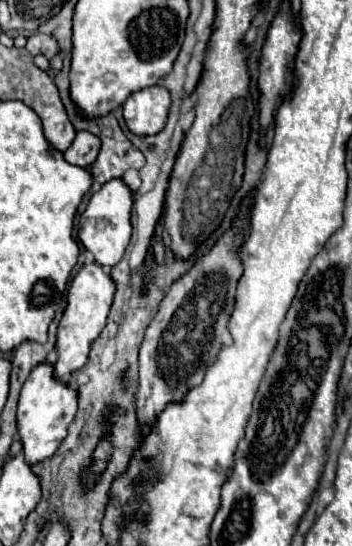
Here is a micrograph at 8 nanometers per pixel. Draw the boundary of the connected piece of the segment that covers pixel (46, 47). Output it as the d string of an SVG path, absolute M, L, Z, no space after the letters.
M36 33L32 37L28 37L28 45L26 49L32 53L32 55L46 55L48 59L52 59L56 53L58 53L58 43L56 39L52 39L50 35L42 35L42 33Z

